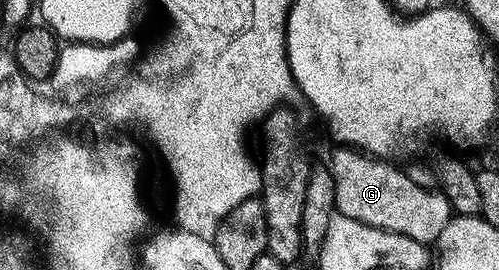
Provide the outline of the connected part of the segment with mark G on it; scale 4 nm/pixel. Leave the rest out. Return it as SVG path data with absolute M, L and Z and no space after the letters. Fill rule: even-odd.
M340 148L333 156L330 169L334 176L337 211L374 228L400 233L425 244L435 243L442 228L454 217L448 198L439 189L420 188L400 166L391 166L380 158L383 157L355 148Z

